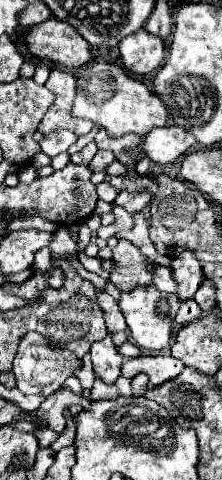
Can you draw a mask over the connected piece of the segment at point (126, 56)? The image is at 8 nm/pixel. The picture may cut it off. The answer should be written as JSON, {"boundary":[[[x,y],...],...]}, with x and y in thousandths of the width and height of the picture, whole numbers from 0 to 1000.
{"boundary":[[[653,58],[563,75],[536,88],[554,133],[599,154],[671,154],[716,142],[743,125],[743,92],[725,79],[671,71]]]}

